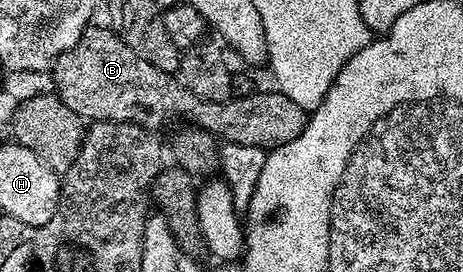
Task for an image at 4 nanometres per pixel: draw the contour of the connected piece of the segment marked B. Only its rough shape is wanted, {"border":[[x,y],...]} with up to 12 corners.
{"border":[[111,27],[50,69],[85,121],[187,122],[229,144],[294,142],[307,109],[279,90],[198,98]]}

